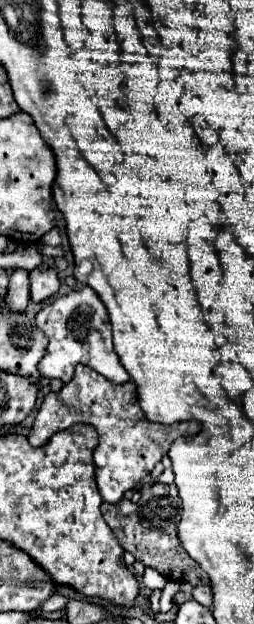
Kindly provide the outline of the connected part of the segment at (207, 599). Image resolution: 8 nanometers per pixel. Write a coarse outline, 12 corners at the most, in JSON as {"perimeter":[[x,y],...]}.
{"perimeter":[[208,585],[192,589],[192,599],[212,607],[212,589]]}

